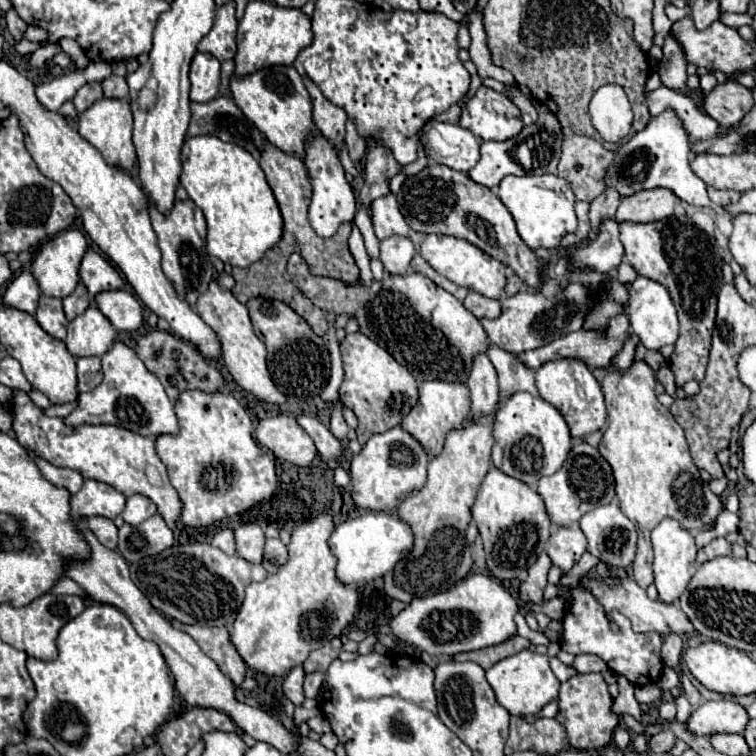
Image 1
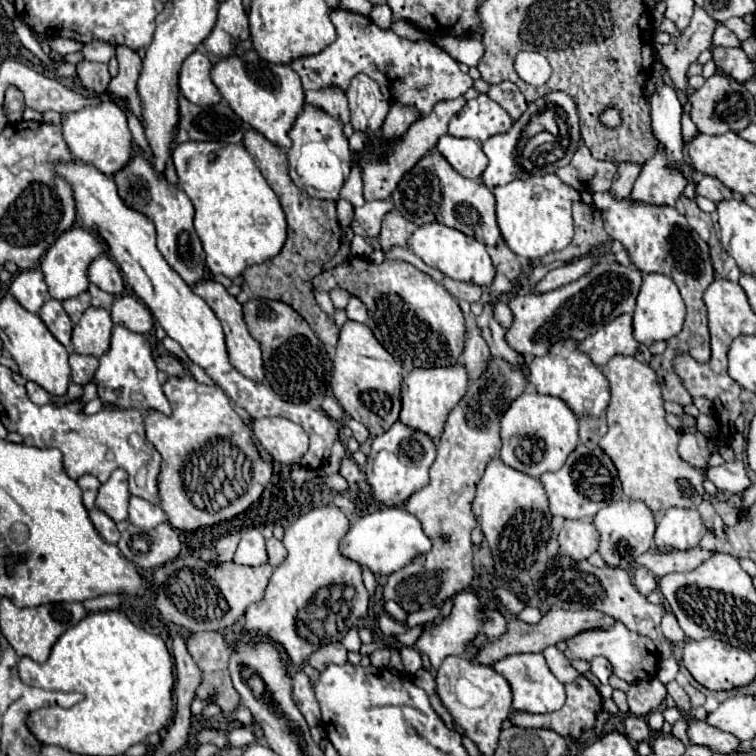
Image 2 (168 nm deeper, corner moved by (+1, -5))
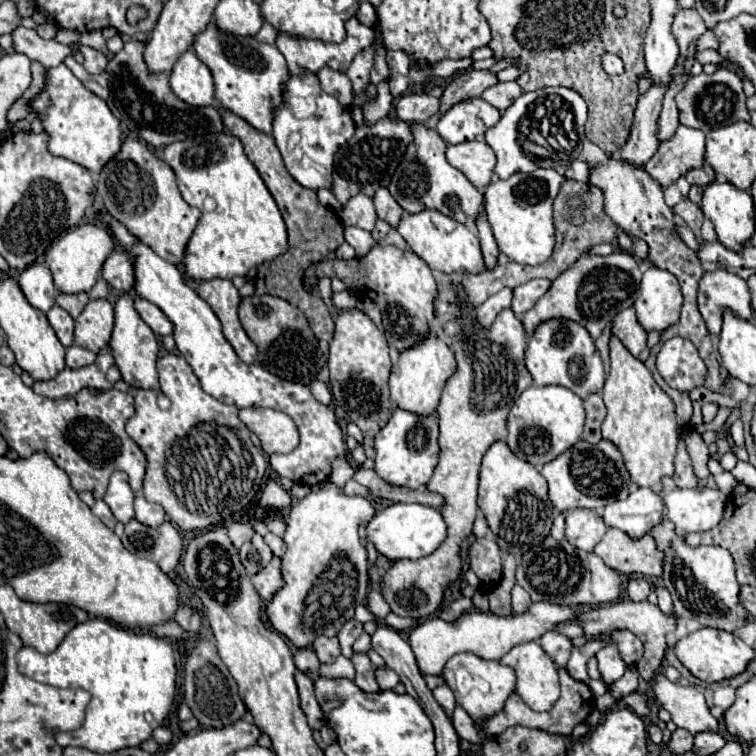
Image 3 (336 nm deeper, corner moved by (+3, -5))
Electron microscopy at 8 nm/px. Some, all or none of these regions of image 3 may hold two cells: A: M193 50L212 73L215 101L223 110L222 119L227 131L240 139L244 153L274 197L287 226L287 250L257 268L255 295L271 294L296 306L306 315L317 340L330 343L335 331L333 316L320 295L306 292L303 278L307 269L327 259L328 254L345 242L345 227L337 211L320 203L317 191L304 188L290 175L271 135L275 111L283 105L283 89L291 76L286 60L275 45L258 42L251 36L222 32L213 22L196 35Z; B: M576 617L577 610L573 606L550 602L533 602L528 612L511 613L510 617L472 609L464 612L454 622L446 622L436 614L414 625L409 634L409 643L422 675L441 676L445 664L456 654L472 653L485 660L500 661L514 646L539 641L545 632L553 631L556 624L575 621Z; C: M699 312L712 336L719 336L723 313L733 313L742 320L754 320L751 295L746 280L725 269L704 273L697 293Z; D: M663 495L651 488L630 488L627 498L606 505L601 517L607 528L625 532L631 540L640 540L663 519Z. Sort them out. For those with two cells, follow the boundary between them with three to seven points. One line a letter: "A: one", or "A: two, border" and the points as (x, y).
A: two, border (223, 110), (232, 111), (252, 126), (270, 134)
B: one
C: one
D: one

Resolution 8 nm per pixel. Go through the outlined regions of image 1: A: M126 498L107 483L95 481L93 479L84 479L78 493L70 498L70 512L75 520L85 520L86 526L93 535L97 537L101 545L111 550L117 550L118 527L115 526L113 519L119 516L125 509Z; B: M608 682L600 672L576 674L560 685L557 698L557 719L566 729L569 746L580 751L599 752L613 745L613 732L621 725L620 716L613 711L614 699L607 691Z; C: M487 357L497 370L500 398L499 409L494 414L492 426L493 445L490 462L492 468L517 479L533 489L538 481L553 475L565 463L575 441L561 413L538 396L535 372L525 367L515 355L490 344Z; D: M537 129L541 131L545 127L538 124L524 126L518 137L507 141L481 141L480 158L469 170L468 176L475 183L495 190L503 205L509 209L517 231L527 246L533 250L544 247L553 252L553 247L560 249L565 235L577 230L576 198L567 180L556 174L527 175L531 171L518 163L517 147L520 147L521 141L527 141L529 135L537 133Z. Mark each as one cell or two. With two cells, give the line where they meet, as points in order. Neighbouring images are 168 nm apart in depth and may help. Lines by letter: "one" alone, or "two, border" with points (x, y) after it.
A: two, border (83, 519), (89, 516), (105, 516), (112, 520)
B: one
C: two, border (537, 396), (525, 391), (519, 391), (502, 400)
D: two, border (526, 175), (507, 174), (494, 189)

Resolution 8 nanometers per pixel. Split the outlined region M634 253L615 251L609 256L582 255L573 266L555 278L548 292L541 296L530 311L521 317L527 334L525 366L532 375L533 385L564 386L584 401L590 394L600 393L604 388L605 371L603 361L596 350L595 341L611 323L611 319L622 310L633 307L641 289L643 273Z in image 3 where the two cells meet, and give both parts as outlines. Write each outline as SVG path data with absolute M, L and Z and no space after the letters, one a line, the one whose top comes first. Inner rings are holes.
M616 250L609 256L582 255L573 266L554 279L548 292L540 297L530 311L522 314L521 321L527 337L543 322L566 319L586 328L592 339L596 340L614 316L633 307L637 300L643 277L638 265L634 253Z
M566 319L548 320L539 324L525 348L525 366L532 375L533 385L564 386L584 401L590 394L600 393L604 388L603 361L596 350L595 341L580 324Z

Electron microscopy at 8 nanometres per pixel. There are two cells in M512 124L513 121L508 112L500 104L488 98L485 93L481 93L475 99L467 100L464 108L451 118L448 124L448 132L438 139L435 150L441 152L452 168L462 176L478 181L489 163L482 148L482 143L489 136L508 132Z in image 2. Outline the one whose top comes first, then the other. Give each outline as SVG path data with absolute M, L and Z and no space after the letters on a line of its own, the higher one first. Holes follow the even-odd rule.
M481 93L475 99L467 100L464 108L451 118L447 133L454 138L470 138L483 143L489 136L508 132L512 124L513 121L508 112L500 104L488 98L485 93Z
M447 133L438 139L435 150L443 154L454 170L470 180L480 180L488 167L489 160L478 140L454 138Z

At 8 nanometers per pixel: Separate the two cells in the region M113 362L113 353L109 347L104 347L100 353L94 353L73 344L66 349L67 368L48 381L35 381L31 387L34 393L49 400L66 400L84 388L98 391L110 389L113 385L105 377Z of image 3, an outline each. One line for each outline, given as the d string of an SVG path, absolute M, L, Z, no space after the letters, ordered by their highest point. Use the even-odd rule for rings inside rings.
M73 344L66 349L65 363L68 368L84 368L87 365L94 364L95 357L97 357L97 353Z
M104 347L97 353L94 364L84 368L64 368L58 376L48 381L35 381L31 387L34 393L49 400L66 400L67 397L76 396L84 388L98 391L110 389L113 385L105 377L113 362L113 353L109 347Z

